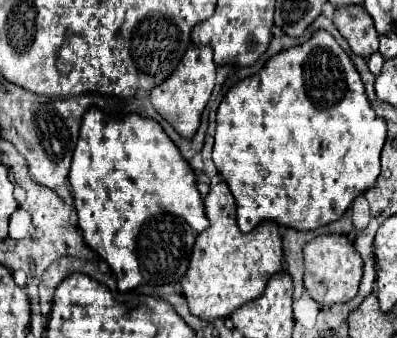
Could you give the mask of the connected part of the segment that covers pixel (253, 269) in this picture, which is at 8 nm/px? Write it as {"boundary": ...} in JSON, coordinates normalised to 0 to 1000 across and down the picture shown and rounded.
{"boundary":[[[567,538],[531,544],[526,574],[511,586],[511,604],[516,604],[516,633],[521,633],[521,645],[526,645],[531,663],[491,710],[481,775],[476,775],[471,811],[456,828],[456,852],[461,852],[461,870],[471,882],[481,929],[491,929],[491,935],[501,935],[511,947],[542,947],[542,941],[572,941],[572,935],[582,935],[587,917],[597,917],[617,893],[642,888],[652,870],[662,870],[662,852],[668,852],[673,828],[693,805],[708,799],[713,746],[708,746],[703,669],[693,657],[668,651],[652,669],[642,669],[627,692],[612,692],[602,680],[597,651],[592,651],[592,586],[587,586],[587,574],[582,574],[582,562],[572,556]]]}

